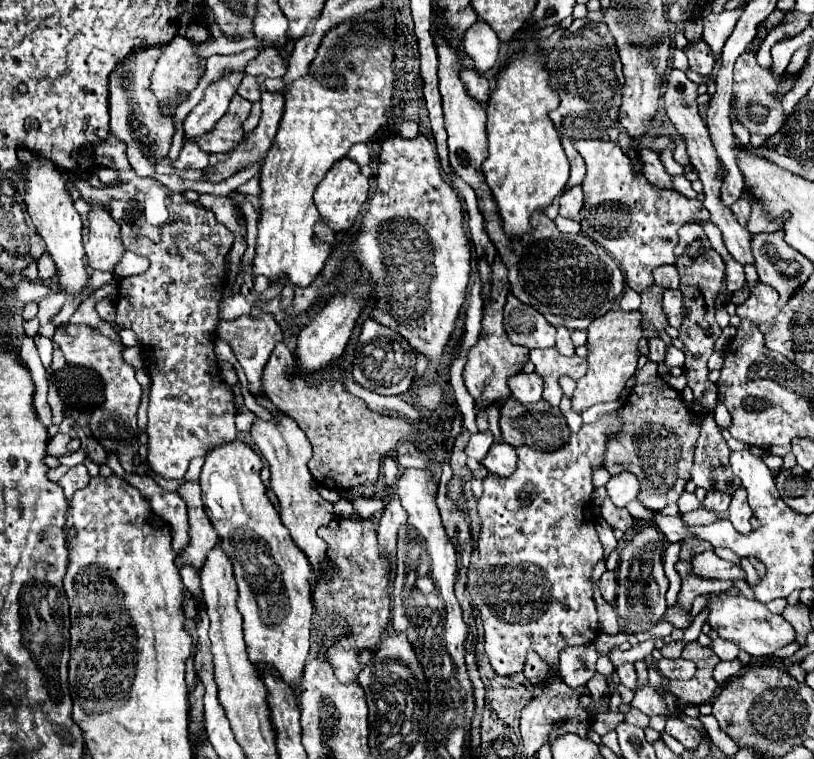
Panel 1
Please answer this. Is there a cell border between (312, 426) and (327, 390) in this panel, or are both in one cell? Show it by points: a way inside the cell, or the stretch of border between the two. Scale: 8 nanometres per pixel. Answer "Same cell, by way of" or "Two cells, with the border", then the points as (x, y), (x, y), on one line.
Same cell, by way of (319, 419)

